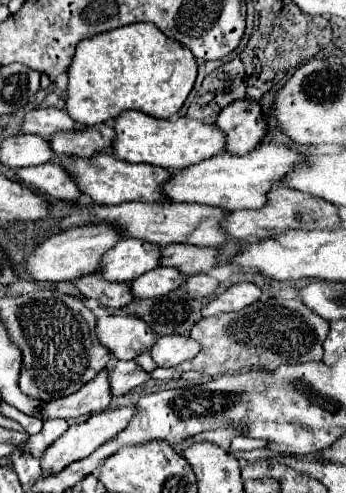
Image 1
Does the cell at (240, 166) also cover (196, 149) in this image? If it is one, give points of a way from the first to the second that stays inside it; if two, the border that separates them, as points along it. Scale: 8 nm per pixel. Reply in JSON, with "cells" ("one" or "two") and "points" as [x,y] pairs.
{"cells":"two","points":[[170,171],[185,169],[190,167],[190,165],[195,165],[200,163],[200,161],[214,157],[214,155],[225,150]]}

